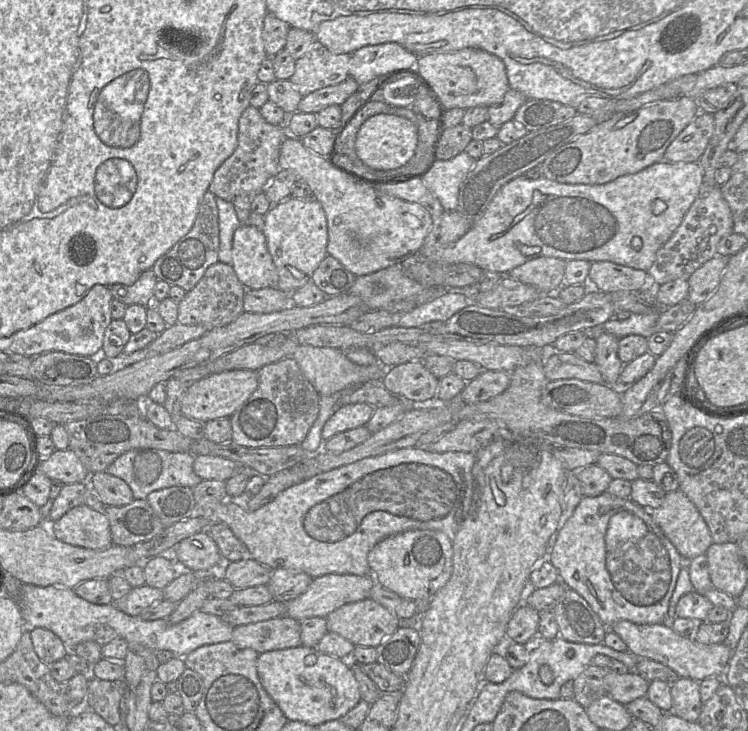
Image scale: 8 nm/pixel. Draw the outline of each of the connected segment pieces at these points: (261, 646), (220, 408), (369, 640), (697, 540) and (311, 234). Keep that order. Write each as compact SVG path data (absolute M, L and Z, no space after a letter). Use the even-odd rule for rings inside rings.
M282 616L257 623L237 626L233 629L231 641L239 648L250 648L258 654L302 646L300 622L288 616Z
M230 370L210 374L186 389L181 401L181 415L202 423L218 418L230 418L257 387L257 371Z
M370 598L339 607L325 617L329 632L334 632L355 647L377 647L399 628L399 619Z
M680 490L666 493L659 507L648 510L685 562L706 554L713 544L710 530L702 515Z
M289 197L273 204L264 216L262 230L267 248L278 273L277 288L291 294L312 280L312 274L327 254L328 226L318 200L305 201Z

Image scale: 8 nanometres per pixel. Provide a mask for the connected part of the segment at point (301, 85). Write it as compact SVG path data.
M318 41L295 62L293 75L289 78L294 88L302 97L325 87L336 85L349 77L351 54L336 54Z

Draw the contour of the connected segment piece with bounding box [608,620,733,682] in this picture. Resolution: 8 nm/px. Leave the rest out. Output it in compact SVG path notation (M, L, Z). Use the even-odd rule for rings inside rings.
M621 620L608 630L616 633L628 646L628 651L637 658L646 658L668 666L680 678L689 678L701 682L709 677L724 677L732 649L725 643L701 644L694 639L688 639L673 630L669 622L641 625Z

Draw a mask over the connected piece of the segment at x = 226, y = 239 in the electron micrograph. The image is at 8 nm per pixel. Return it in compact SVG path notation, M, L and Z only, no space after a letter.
M216 197L219 223L219 262L232 264L232 246L235 231L242 223L239 221L232 202Z

